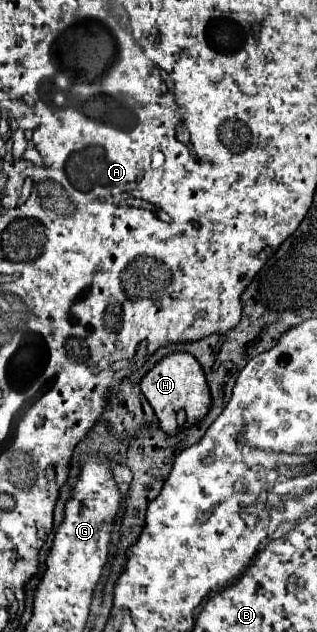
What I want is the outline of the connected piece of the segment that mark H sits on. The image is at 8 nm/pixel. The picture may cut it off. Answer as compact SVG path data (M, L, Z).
M174 351L166 355L144 375L144 379L140 381L140 387L144 397L150 401L152 409L156 411L160 427L170 435L176 433L180 427L188 427L200 421L208 413L210 393L208 393L206 377L200 363L190 353Z

